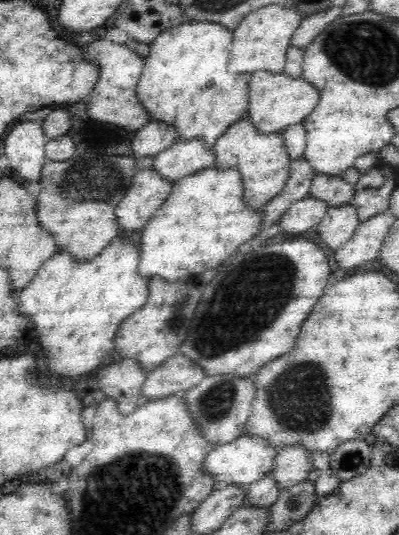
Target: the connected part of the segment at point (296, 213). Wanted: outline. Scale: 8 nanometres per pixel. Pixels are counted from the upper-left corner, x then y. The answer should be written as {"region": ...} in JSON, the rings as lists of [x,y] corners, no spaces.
{"region":[[[308,195],[294,202],[279,220],[281,230],[287,234],[301,234],[317,227],[328,211],[328,204]]]}

